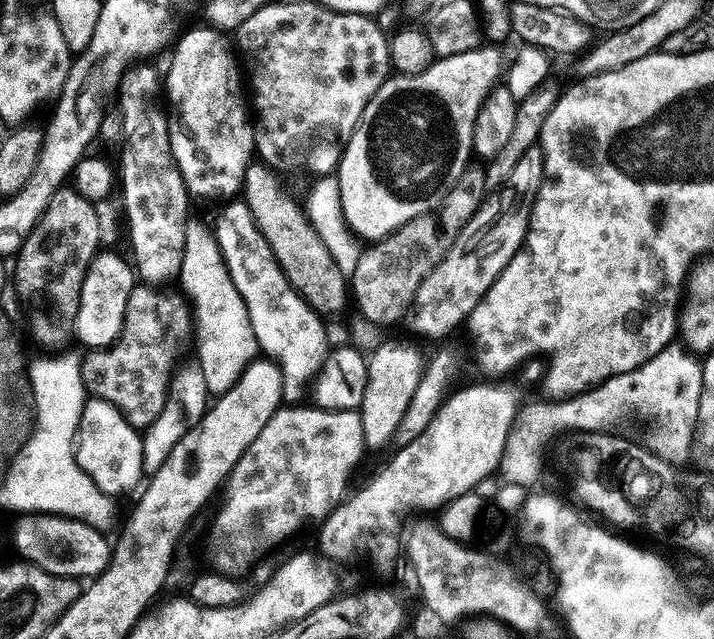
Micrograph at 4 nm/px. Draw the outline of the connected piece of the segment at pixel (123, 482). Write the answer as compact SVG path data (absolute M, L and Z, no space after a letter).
M85 399L82 418L76 431L78 466L82 466L82 470L86 470L90 479L108 496L120 498L123 492L135 493L145 479L144 444L140 441L140 436L141 433L130 422L126 422L124 415L110 406L110 402Z

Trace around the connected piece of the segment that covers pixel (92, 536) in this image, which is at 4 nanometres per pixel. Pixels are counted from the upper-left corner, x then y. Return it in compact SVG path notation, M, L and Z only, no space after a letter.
M30 512L15 517L16 525L12 528L12 540L20 551L21 561L36 564L55 576L100 575L112 559L113 545L108 544L109 537L99 532L94 526L84 524L69 516L53 516L50 512Z

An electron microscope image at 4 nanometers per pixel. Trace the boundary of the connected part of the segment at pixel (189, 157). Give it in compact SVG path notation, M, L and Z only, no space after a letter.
M203 27L179 37L174 46L176 53L168 64L166 100L172 103L173 112L168 137L189 193L220 200L243 189L244 175L254 160L256 134L237 53L223 31Z

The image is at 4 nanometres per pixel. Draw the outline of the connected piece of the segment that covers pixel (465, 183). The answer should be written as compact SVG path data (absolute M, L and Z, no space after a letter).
M465 174L444 195L439 208L431 214L414 218L384 239L369 243L361 251L356 266L350 272L350 288L353 293L356 291L356 300L365 315L363 317L377 326L392 324L395 320L403 321L426 274L430 274L430 270L434 270L434 266L442 262L466 222L474 218L485 199L485 177Z

